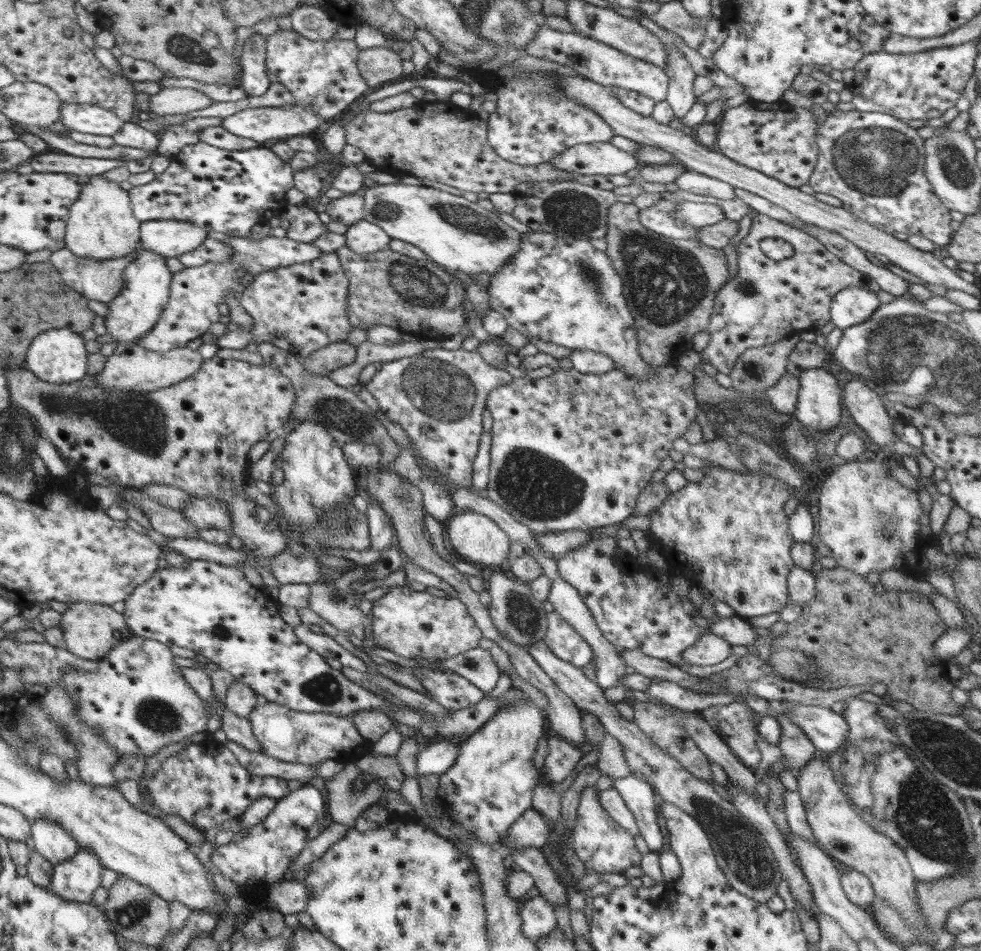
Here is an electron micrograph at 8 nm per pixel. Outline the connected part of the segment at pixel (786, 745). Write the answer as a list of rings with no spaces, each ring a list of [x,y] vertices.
[[[779,717],[782,736],[779,747],[788,764],[788,770],[797,776],[798,770],[808,764],[819,753],[808,736],[804,735],[787,717]]]

